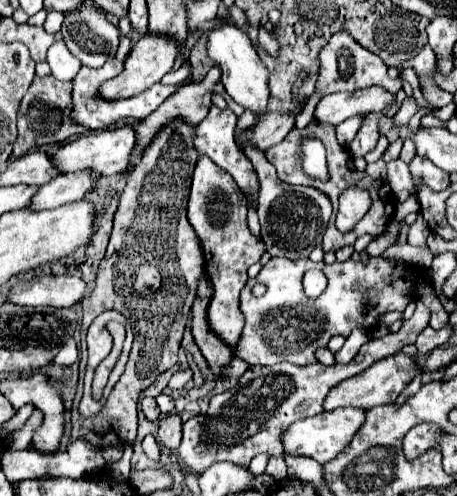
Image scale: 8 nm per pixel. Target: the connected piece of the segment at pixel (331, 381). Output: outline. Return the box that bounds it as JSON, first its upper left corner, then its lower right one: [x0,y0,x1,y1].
[178,302,428,474]

